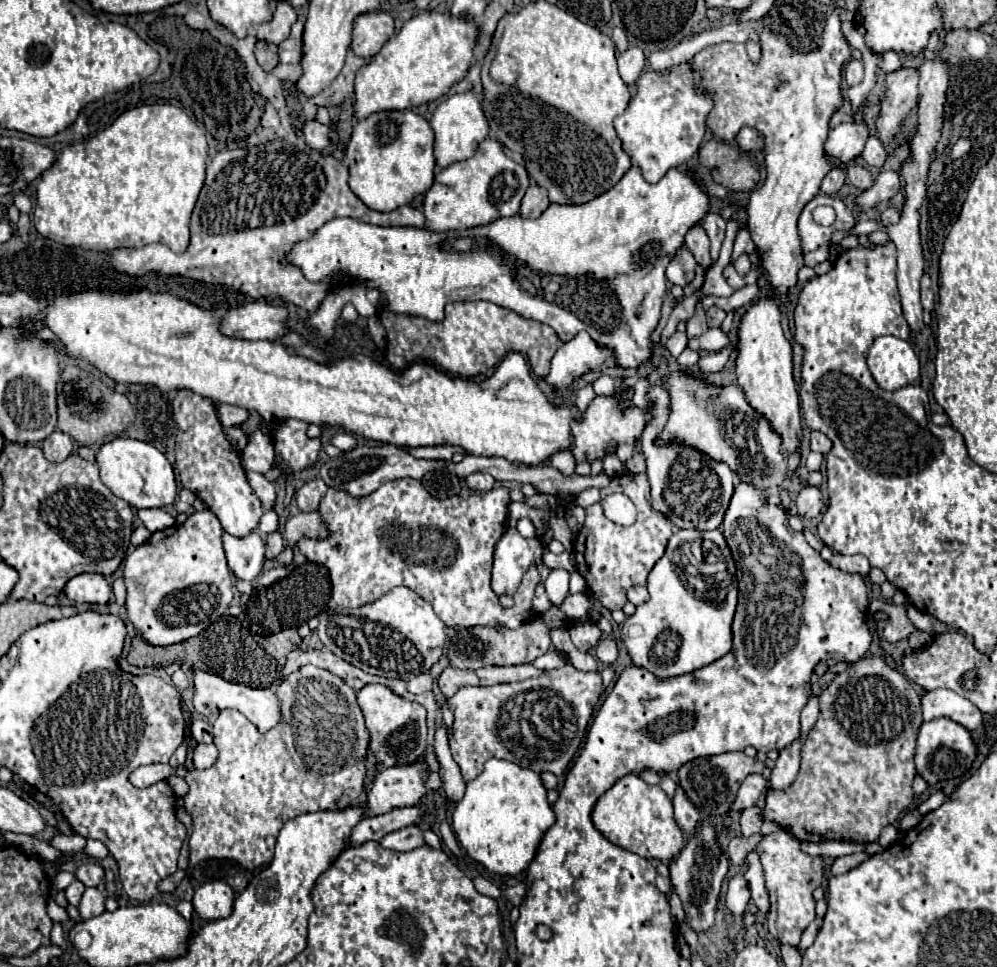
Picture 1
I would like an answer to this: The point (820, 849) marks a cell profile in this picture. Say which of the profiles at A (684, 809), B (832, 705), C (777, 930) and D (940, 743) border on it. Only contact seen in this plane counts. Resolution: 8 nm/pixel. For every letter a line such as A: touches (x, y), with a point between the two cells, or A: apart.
A: apart
B: touches (834, 839)
C: touches (808, 853)
D: apart

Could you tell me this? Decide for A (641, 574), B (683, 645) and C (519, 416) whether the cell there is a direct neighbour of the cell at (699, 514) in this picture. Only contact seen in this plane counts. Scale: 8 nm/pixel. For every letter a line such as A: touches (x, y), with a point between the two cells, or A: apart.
A: touches (653, 506)
B: touches (702, 530)
C: touches (646, 423)

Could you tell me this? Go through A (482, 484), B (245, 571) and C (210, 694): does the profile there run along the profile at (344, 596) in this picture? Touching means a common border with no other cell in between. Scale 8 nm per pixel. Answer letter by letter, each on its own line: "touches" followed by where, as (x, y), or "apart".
A: touches (485, 490)
B: apart
C: apart

